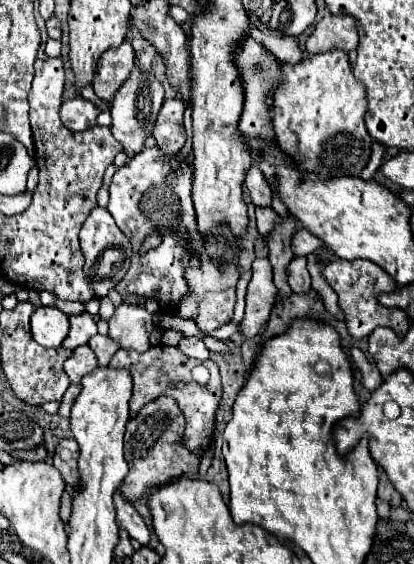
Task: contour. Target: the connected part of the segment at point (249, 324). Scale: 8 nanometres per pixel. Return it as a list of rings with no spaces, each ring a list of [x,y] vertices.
[[[256,258],[252,264],[252,280],[246,294],[246,316],[240,322],[240,330],[246,338],[256,336],[266,326],[274,298],[276,288],[272,282],[272,266],[268,260]]]

